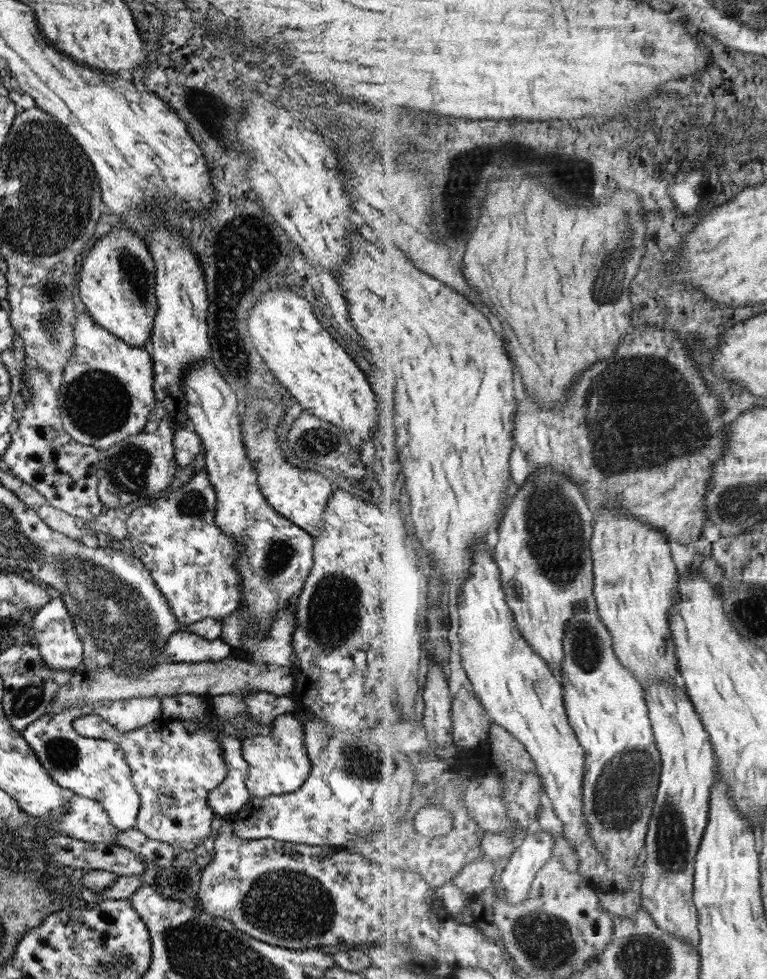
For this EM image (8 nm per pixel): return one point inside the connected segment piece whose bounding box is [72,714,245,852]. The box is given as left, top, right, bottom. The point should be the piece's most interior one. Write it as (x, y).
(173, 764)

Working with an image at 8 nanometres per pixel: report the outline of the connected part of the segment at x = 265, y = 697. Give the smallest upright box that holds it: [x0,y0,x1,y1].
[242,691,295,735]

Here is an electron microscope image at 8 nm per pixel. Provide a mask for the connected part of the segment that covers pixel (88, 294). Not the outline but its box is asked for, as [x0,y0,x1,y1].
[78,227,158,346]

